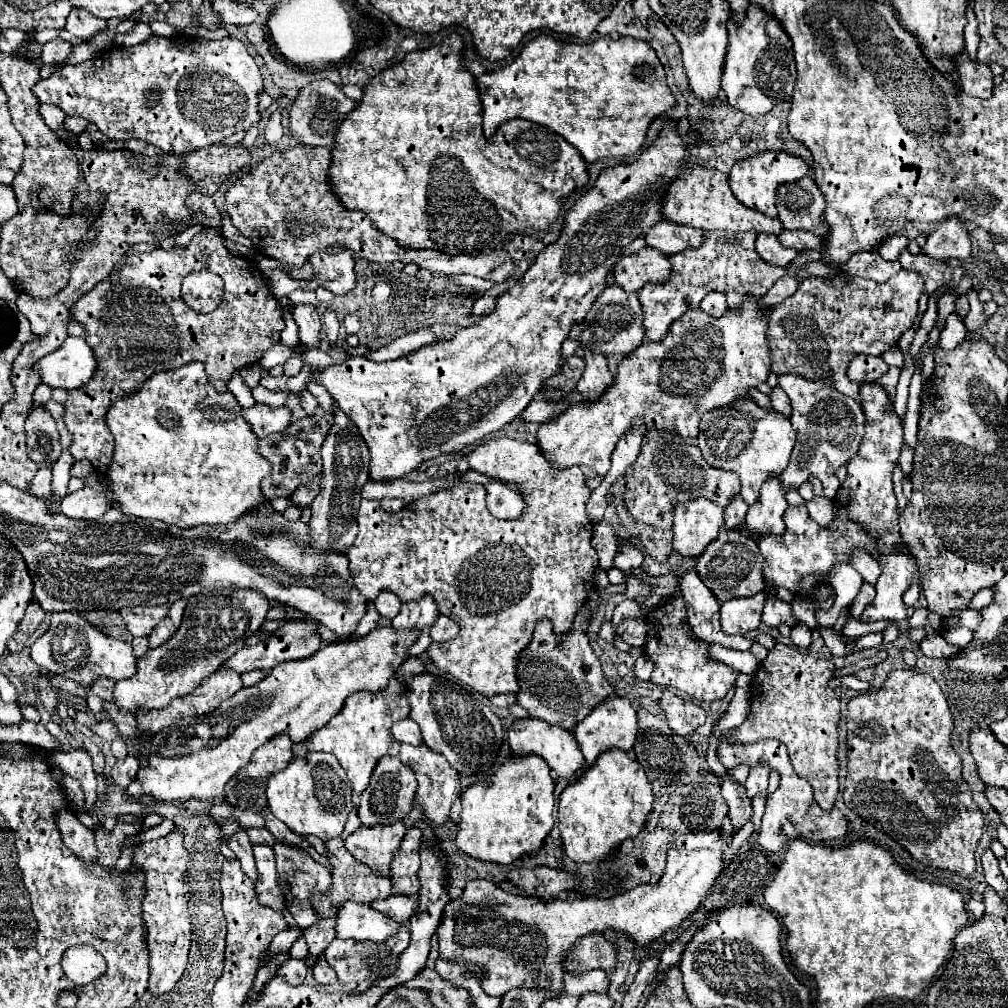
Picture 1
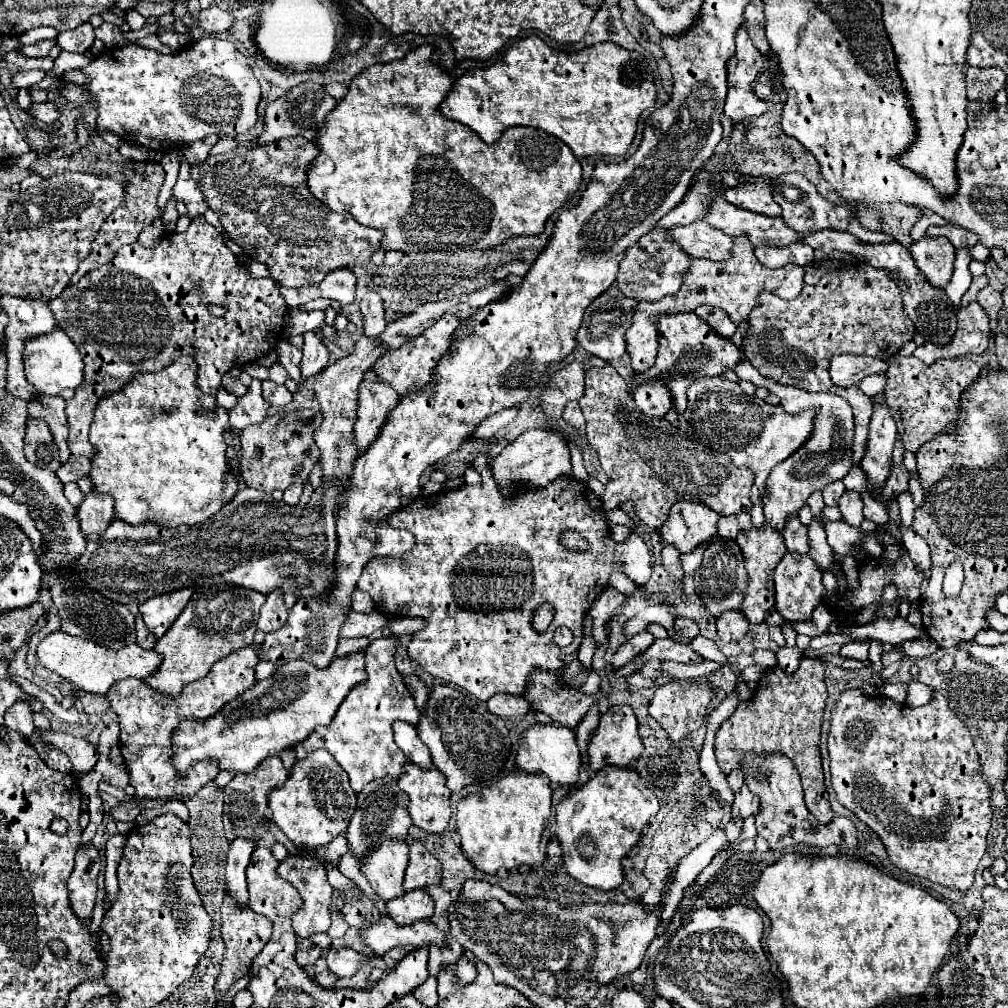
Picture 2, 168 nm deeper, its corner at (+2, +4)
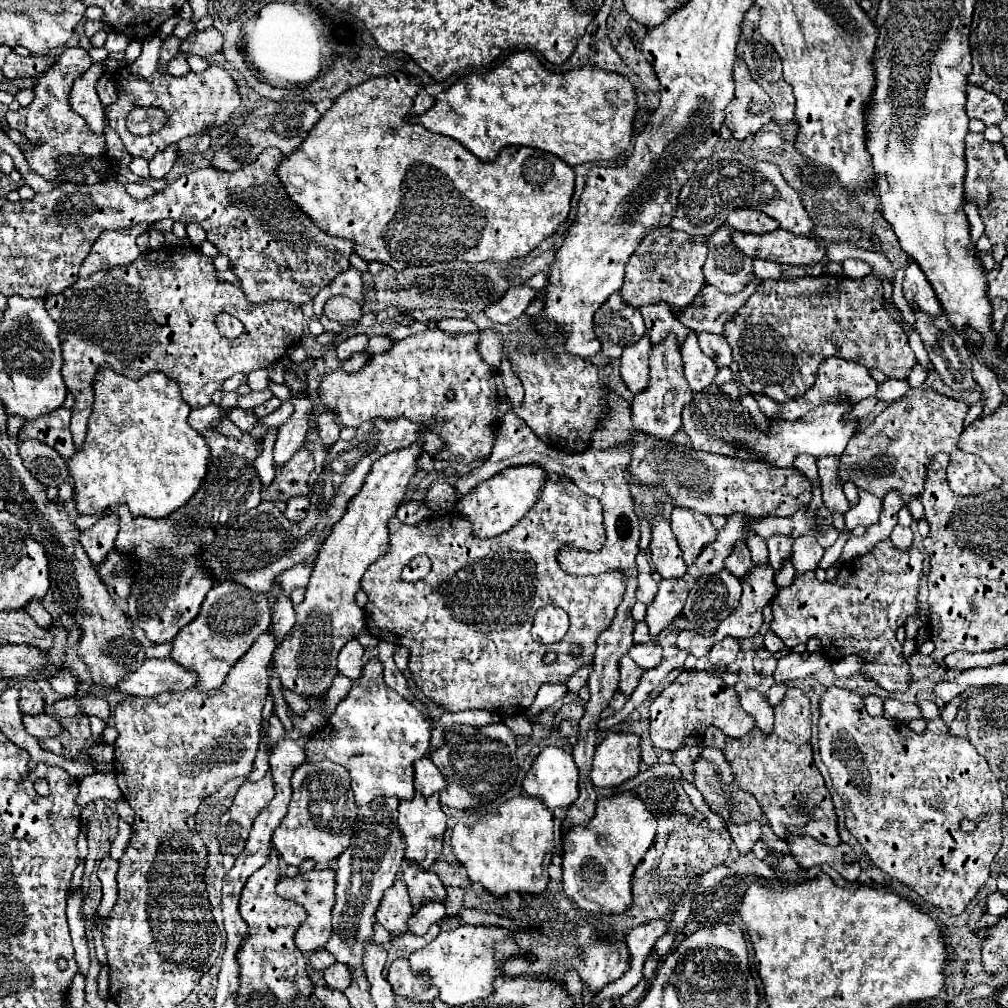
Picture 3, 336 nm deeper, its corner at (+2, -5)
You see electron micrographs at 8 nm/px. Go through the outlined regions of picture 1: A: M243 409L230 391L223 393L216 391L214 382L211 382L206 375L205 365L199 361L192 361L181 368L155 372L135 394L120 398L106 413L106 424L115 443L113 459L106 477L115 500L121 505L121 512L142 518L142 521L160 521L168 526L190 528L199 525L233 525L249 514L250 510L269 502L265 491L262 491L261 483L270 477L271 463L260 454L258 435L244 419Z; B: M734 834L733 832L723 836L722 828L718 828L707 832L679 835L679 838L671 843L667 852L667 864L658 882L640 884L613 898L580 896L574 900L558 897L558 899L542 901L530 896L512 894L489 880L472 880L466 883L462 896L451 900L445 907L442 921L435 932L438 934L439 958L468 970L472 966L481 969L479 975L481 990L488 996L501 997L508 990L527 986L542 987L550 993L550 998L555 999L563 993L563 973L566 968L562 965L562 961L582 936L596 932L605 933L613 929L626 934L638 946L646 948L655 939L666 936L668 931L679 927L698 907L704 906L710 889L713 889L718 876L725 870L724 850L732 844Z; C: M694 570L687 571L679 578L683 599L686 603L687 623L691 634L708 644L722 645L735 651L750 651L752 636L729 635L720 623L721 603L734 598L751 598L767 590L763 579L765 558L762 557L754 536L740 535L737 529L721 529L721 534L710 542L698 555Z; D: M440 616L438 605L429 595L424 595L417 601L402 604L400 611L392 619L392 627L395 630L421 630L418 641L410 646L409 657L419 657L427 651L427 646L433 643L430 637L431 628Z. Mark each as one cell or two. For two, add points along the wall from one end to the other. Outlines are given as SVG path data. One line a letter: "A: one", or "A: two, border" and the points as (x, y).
A: one
B: one
C: two, border (695, 568), (701, 581), (720, 603)
D: one

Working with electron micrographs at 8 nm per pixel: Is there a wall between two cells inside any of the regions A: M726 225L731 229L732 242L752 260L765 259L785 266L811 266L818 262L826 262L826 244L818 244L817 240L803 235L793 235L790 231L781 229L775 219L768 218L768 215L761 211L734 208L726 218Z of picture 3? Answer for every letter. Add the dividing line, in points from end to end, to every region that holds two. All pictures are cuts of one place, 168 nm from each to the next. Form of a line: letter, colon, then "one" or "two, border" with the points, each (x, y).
A: two, border (779, 228), (765, 233), (749, 233), (737, 229), (731, 230)

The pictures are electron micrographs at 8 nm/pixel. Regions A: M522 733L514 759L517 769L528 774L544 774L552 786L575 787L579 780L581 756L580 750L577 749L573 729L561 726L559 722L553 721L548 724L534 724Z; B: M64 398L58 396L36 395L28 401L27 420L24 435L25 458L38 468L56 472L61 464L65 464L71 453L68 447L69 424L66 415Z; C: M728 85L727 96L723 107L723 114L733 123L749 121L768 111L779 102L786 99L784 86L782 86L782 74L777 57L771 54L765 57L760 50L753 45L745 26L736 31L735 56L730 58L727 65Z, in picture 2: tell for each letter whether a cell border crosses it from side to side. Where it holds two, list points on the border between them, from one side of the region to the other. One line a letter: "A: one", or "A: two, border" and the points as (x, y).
A: one
B: two, border (27, 418), (38, 418), (47, 426), (58, 447), (58, 458), (61, 463)
C: one

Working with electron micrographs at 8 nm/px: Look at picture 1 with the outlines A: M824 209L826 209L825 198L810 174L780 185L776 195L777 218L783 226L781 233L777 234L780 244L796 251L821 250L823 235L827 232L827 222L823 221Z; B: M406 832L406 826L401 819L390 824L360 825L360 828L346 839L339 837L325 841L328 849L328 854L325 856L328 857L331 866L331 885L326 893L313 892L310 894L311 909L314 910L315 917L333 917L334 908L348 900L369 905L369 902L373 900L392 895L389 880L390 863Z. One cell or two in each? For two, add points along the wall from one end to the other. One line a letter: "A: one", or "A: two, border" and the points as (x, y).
A: two, border (783, 229), (810, 231), (822, 237)
B: two, border (343, 839), (343, 846), (359, 861), (367, 863), (374, 870), (388, 877)

